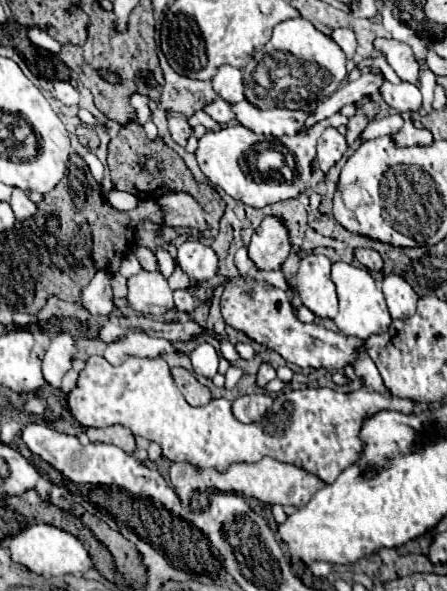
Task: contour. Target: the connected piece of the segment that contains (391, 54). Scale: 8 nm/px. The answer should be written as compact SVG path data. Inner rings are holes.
M378 38L374 42L374 46L378 50L382 50L382 54L386 56L388 64L394 68L394 72L398 74L398 78L402 82L410 82L410 84L416 84L418 82L418 76L420 76L420 64L418 60L414 58L412 50L398 42L398 40L384 40L384 38Z

